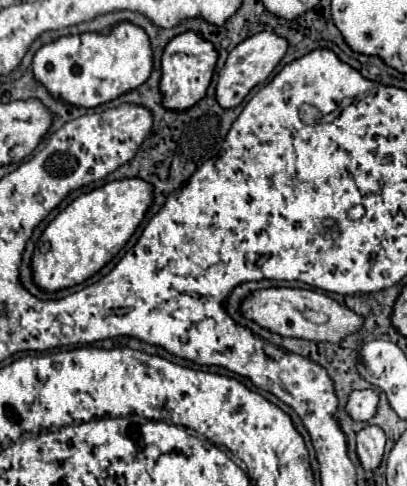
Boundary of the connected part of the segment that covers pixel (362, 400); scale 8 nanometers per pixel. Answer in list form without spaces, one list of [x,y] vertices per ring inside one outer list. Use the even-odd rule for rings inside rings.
[[[368,388],[368,390],[354,390],[350,394],[346,410],[348,410],[348,414],[354,420],[368,422],[378,410],[378,400],[380,400],[380,394],[376,390],[372,390],[372,388]]]

